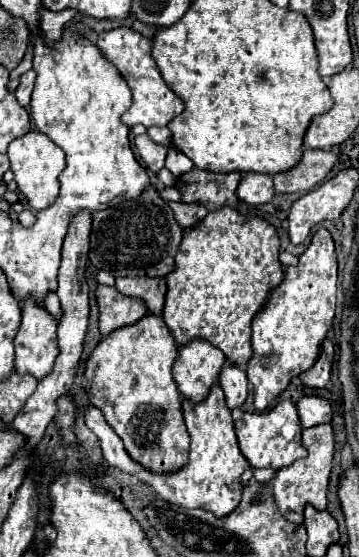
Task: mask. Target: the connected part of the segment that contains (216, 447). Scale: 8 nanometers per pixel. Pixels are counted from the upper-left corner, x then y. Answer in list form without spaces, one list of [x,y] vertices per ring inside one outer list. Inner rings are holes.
[[[219,384],[211,386],[209,394],[201,402],[183,400],[183,416],[185,416],[185,424],[187,424],[187,430],[191,436],[191,452],[189,452],[189,462],[175,472],[151,472],[151,470],[143,468],[139,462],[133,462],[129,452],[123,448],[121,438],[107,426],[101,410],[97,410],[95,406],[89,406],[89,410],[85,412],[85,424],[101,440],[103,458],[109,466],[119,468],[121,472],[139,478],[167,502],[173,502],[179,506],[189,506],[189,508],[201,506],[201,508],[211,510],[217,516],[225,516],[241,500],[243,486],[239,484],[239,476],[249,468],[249,462],[245,462],[245,456],[241,454],[241,450],[237,446],[231,410],[225,404],[225,394],[223,394],[221,386]]]

